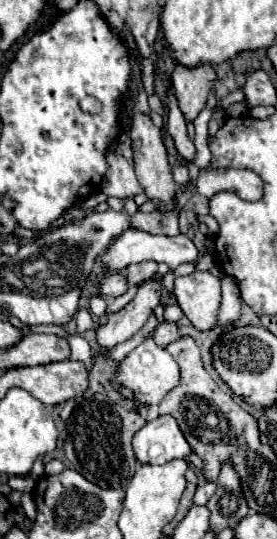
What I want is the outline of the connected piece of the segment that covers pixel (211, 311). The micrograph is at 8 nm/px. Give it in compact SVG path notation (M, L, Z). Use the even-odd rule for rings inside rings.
M193 272L175 280L181 310L199 330L211 330L217 324L221 304L221 284L211 272ZM181 288L181 294L179 294Z

